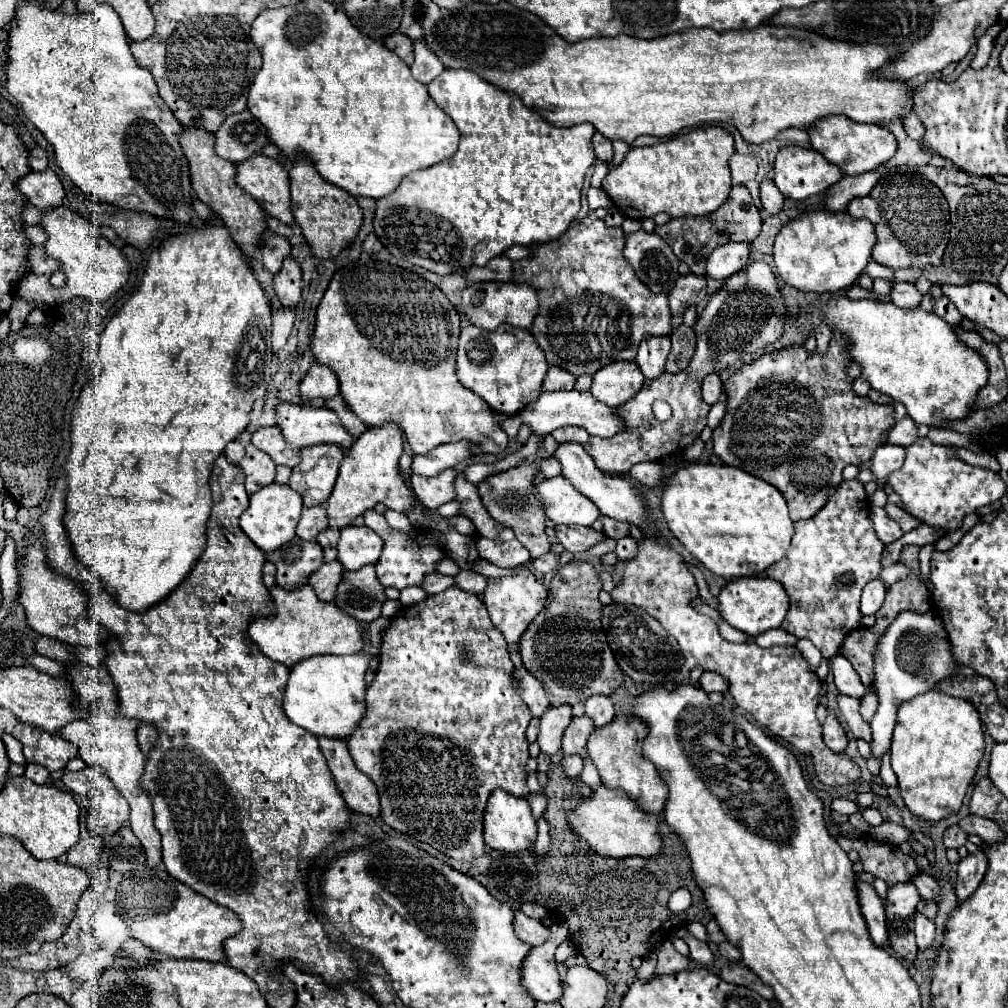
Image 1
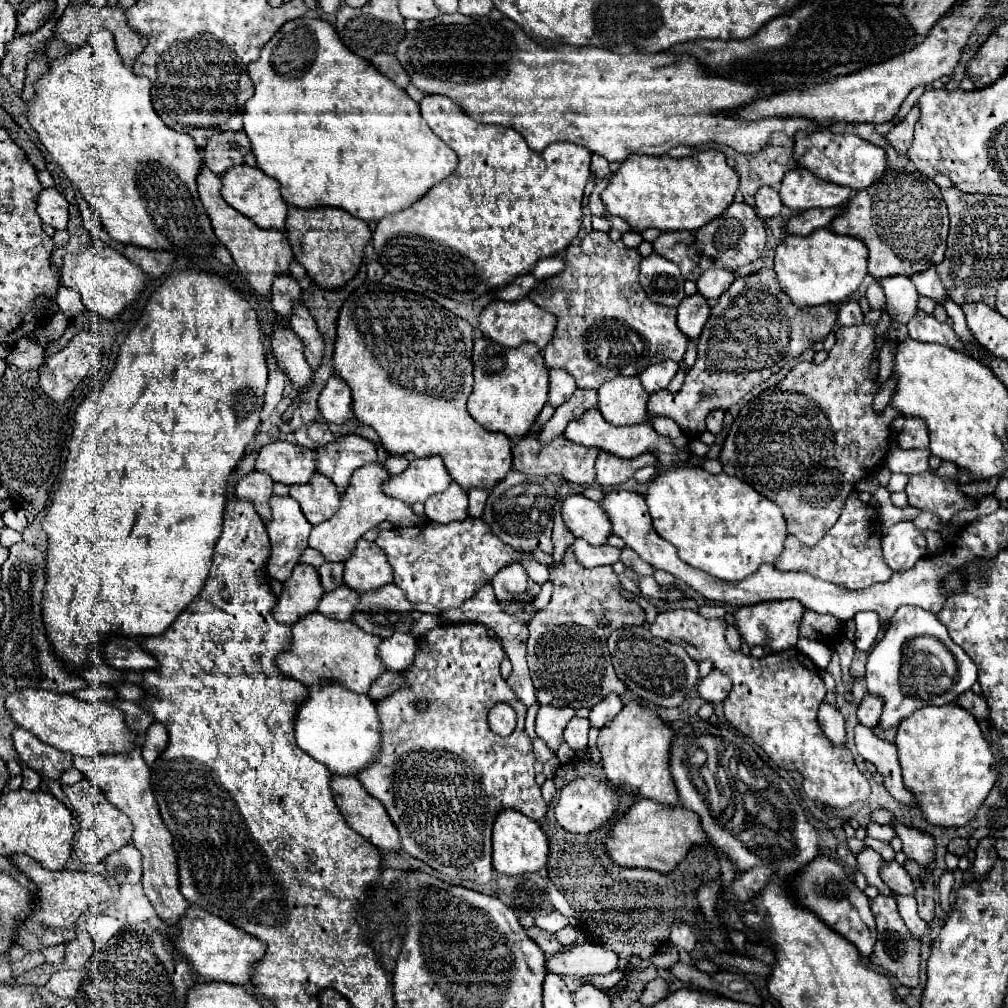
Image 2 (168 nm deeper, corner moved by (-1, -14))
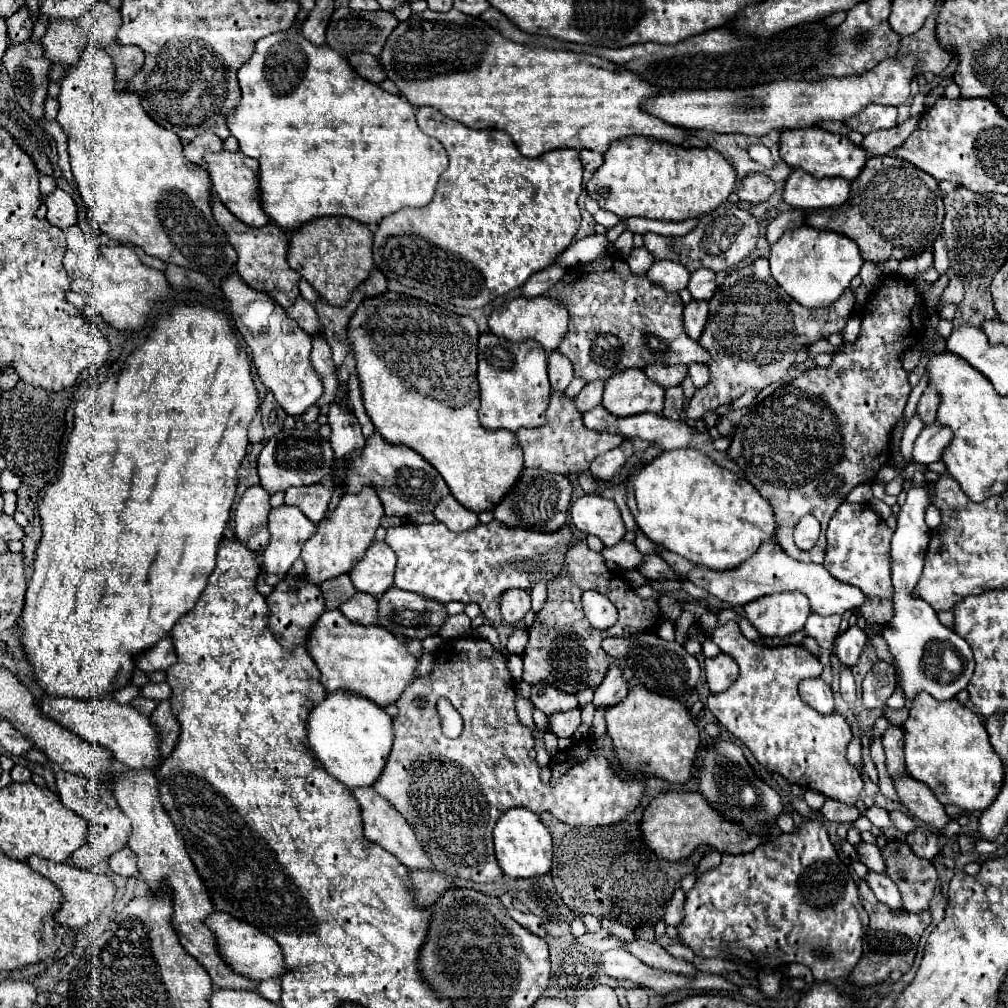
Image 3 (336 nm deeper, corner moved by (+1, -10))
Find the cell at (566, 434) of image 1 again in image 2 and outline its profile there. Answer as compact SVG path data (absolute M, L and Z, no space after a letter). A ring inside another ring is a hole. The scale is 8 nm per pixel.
M527 434L515 448L513 448L513 468L523 472L523 474L561 474L565 476L567 482L573 484L583 484L583 486L591 486L595 484L595 456L599 452L595 452L595 448L583 448L579 444L571 444L569 440L563 440L563 436L557 436L551 444L541 446L535 440L535 434Z

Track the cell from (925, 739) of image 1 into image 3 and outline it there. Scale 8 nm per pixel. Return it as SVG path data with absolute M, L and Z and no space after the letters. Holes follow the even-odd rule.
M921 690L921 694L917 694L913 700L909 718L903 724L903 732L905 732L905 768L909 776L927 784L941 804L955 804L967 812L975 812L989 808L989 804L1001 792L1005 780L1003 760L993 750L987 730L981 722L981 716L971 712L967 706L959 704L957 700L949 700L949 702L933 700L933 696Z

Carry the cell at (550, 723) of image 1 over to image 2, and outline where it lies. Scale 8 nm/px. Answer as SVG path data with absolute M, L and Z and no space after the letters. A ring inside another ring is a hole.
M539 706L537 736L551 748L551 752L557 752L557 748L563 744L563 730L573 716L575 716L573 708Z

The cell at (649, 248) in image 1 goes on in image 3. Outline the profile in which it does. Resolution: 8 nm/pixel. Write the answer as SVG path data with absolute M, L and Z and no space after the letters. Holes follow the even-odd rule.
M669 260L655 262L647 276L667 292L681 292L683 288L687 288L689 282L689 270L683 264L673 264Z

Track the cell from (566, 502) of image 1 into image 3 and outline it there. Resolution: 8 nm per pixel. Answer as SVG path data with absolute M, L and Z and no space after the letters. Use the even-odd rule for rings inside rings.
M599 494L577 498L571 506L571 518L577 530L597 536L605 546L615 546L627 532L617 504Z

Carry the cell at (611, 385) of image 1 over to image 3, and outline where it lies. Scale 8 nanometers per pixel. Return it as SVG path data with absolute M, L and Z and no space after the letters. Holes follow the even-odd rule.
M629 368L605 380L603 406L615 416L633 416L641 412L663 412L663 388L649 380L643 370Z

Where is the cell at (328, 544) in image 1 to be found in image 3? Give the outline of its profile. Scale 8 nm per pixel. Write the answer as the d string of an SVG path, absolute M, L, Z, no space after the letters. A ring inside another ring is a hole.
M347 574L339 576L337 580L329 580L329 582L321 584L319 588L323 592L327 610L337 610L343 602L353 598L353 594L357 592L357 588L353 586L353 582L351 582L351 578Z

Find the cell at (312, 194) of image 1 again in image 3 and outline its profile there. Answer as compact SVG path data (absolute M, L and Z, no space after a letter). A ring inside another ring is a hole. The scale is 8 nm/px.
M319 218L291 232L289 266L307 280L315 292L333 306L345 306L355 288L373 270L373 232L351 218Z

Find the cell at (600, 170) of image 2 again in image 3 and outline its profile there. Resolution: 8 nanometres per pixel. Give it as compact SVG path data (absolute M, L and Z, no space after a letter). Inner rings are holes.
M581 150L579 156L581 156L583 168L589 170L589 172L595 172L603 164L603 154L599 154L595 150Z

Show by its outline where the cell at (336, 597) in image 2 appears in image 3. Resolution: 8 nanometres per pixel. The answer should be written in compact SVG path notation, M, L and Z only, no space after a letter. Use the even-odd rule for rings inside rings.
M357 592L351 600L347 600L341 606L341 612L351 622L357 622L357 624L377 624L377 616L379 616L377 608L379 608L377 598L365 596L363 592Z

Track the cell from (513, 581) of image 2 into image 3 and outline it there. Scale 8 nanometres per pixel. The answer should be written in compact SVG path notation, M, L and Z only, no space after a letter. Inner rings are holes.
M509 590L505 592L505 596L501 596L501 614L503 614L505 624L517 626L529 610L531 610L529 592Z

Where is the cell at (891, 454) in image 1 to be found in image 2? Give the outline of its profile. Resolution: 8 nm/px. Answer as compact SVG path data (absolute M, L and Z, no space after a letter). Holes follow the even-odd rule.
M893 446L887 456L887 466L893 474L919 474L929 468L929 450L901 450Z

